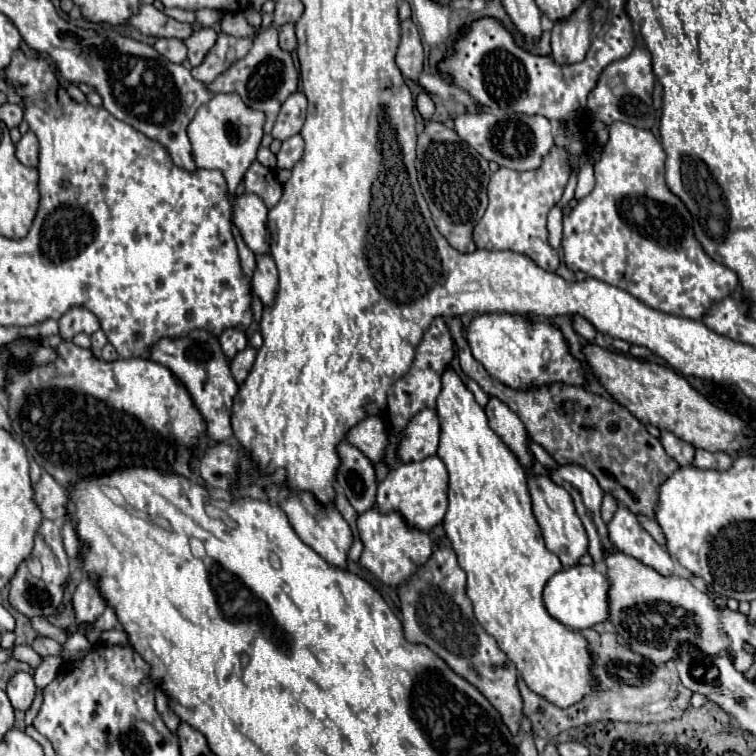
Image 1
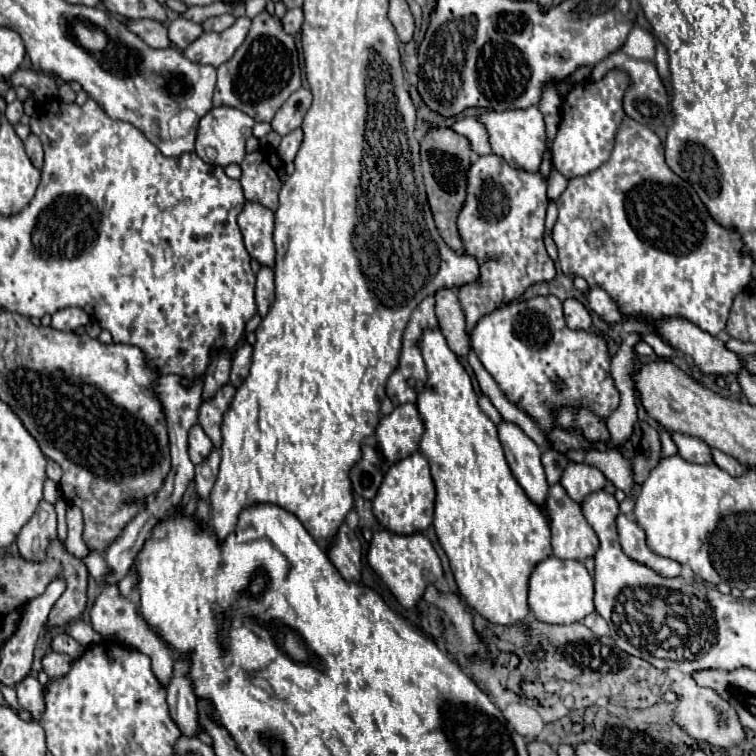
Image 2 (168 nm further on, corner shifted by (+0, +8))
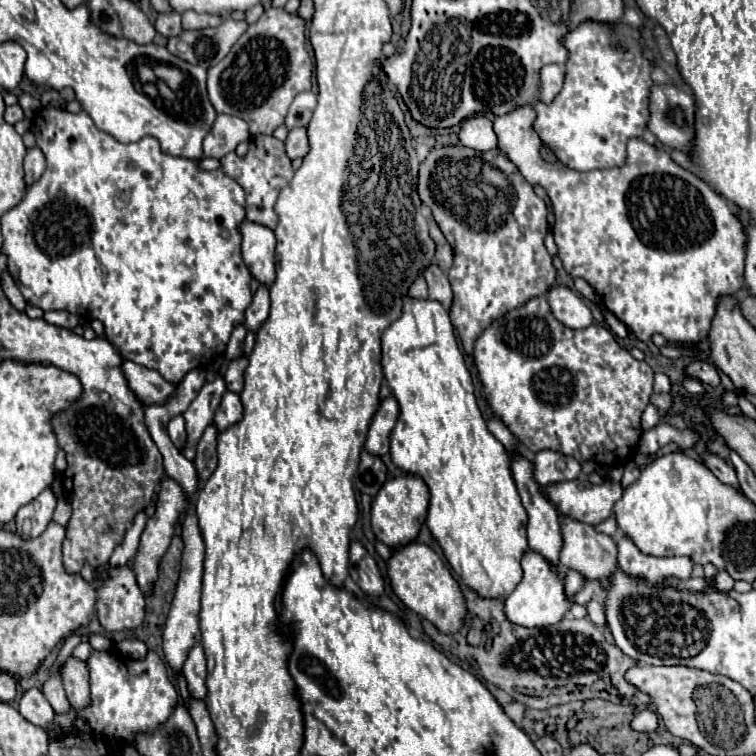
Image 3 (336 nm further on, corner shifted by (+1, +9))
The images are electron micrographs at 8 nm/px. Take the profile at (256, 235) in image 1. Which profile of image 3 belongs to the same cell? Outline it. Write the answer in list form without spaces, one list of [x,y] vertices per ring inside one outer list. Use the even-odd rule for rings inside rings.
[[[244,220],[240,224],[242,234],[242,258],[252,276],[270,286],[276,272],[276,238],[268,226]]]

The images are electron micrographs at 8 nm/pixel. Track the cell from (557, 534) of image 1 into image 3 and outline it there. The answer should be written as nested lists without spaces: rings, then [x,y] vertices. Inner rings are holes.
[[[562,516],[562,542],[560,564],[582,572],[588,580],[604,580],[618,566],[614,540],[590,524]]]

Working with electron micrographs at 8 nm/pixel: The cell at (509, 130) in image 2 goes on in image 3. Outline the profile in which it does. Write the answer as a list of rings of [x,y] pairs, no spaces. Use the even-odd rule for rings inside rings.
[[[524,106],[524,108],[516,108],[504,116],[498,116],[494,120],[494,132],[498,136],[498,148],[500,152],[504,152],[504,156],[508,156],[508,160],[512,160],[512,164],[516,164],[516,168],[520,170],[520,174],[530,182],[530,184],[540,184],[546,188],[548,198],[552,202],[554,208],[554,238],[556,238],[556,246],[558,246],[558,256],[564,264],[564,270],[572,276],[572,278],[584,278],[594,290],[596,294],[602,296],[606,308],[618,316],[628,330],[638,338],[638,340],[650,340],[650,336],[654,332],[662,334],[668,340],[684,340],[684,342],[696,342],[706,340],[710,328],[712,328],[712,318],[716,316],[716,308],[720,304],[720,300],[724,296],[734,296],[742,286],[744,286],[744,240],[748,240],[748,236],[744,236],[744,224],[742,220],[736,216],[736,210],[730,206],[730,202],[726,198],[722,198],[720,194],[716,194],[706,182],[702,182],[698,176],[690,174],[688,170],[684,170],[682,166],[678,166],[676,162],[672,162],[670,154],[666,150],[658,150],[656,146],[640,140],[640,138],[632,138],[628,140],[626,146],[626,164],[624,166],[616,166],[616,168],[606,168],[606,170],[590,170],[590,172],[576,172],[566,168],[564,164],[550,164],[540,156],[540,146],[542,140],[534,128],[534,120],[536,120],[536,110],[534,106]]]

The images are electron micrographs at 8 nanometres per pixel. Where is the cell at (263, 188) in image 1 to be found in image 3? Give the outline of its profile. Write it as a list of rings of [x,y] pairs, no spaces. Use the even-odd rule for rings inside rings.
[[[252,136],[250,138],[250,150],[246,156],[238,156],[236,152],[230,152],[228,156],[224,156],[222,160],[222,170],[234,178],[246,192],[246,218],[258,224],[264,224],[268,228],[276,228],[278,224],[278,216],[274,212],[274,204],[276,198],[280,194],[280,190],[292,180],[294,170],[290,164],[290,158],[284,152],[284,144],[280,140],[276,140],[274,136]]]

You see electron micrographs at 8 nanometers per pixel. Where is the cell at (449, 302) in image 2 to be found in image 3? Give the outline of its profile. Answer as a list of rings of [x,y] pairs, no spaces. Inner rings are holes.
[[[434,264],[434,266],[426,268],[424,278],[426,278],[426,282],[428,282],[428,294],[430,294],[430,300],[440,302],[440,304],[450,312],[454,294],[452,294],[452,288],[450,288],[448,276]]]

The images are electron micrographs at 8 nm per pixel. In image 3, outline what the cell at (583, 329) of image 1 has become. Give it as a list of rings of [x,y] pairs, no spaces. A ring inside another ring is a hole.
[[[550,288],[548,302],[552,314],[568,328],[588,328],[594,322],[590,308],[584,304],[580,294],[572,292],[570,288]]]

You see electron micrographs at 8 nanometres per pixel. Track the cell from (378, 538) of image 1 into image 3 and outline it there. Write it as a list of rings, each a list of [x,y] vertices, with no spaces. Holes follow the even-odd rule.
[[[410,542],[406,546],[394,548],[386,566],[388,566],[390,586],[392,586],[394,594],[404,602],[406,608],[410,608],[416,614],[420,614],[422,618],[430,620],[440,632],[448,634],[448,632],[460,630],[464,614],[466,614],[464,596],[462,596],[456,580],[448,572],[448,568],[444,566],[444,562],[432,548],[428,548],[426,544],[420,544],[420,542]]]

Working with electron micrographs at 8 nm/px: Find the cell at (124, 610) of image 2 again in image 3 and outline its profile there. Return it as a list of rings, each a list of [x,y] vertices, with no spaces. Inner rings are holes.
[[[140,512],[132,524],[132,528],[126,532],[126,538],[122,540],[122,544],[114,550],[114,554],[110,556],[108,564],[102,568],[114,568],[114,566],[124,566],[128,564],[128,560],[134,558],[134,554],[138,552],[138,544],[140,544],[140,536],[144,532],[146,526],[146,516],[144,512]]]

